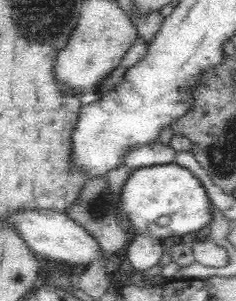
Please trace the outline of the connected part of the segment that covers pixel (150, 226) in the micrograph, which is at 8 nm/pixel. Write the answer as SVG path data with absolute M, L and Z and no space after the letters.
M175 162L129 171L120 190L119 207L125 216L127 230L133 235L125 257L137 269L147 269L161 261L165 239L197 233L210 223L210 204L203 184Z

